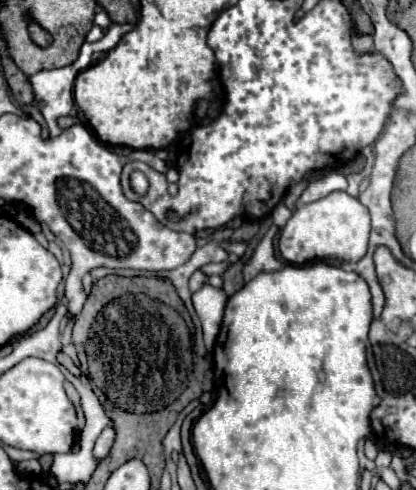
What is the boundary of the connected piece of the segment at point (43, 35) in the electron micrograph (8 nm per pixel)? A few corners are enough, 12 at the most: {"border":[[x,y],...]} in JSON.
{"border":[[30,23],[30,37],[36,45],[46,47],[52,43],[48,31]]}

